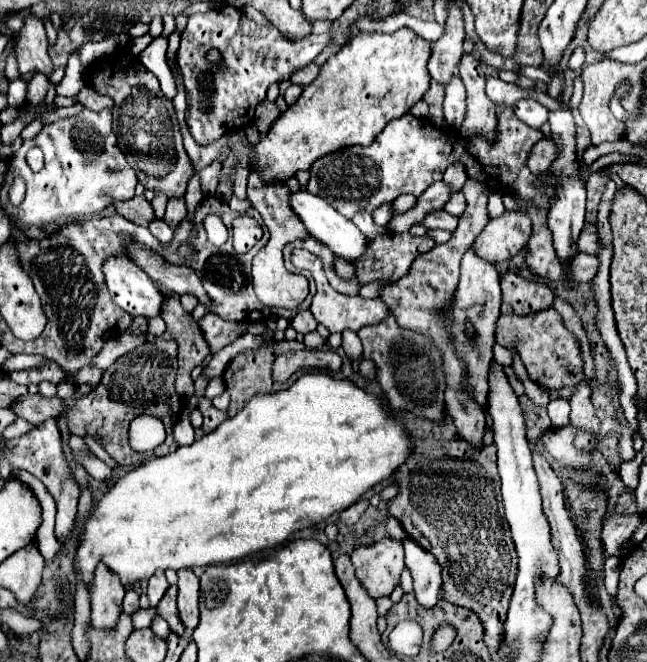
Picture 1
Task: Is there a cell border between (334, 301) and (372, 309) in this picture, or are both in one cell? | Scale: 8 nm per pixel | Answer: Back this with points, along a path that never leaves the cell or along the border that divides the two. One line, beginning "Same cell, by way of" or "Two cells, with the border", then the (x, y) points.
Same cell, by way of (354, 305)

